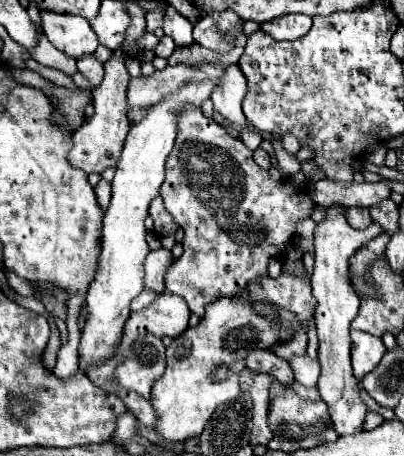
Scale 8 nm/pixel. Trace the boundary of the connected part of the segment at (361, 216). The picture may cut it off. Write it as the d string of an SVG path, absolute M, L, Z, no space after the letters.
M352 207L352 227L354 229L364 229L372 223L372 217L366 207Z

